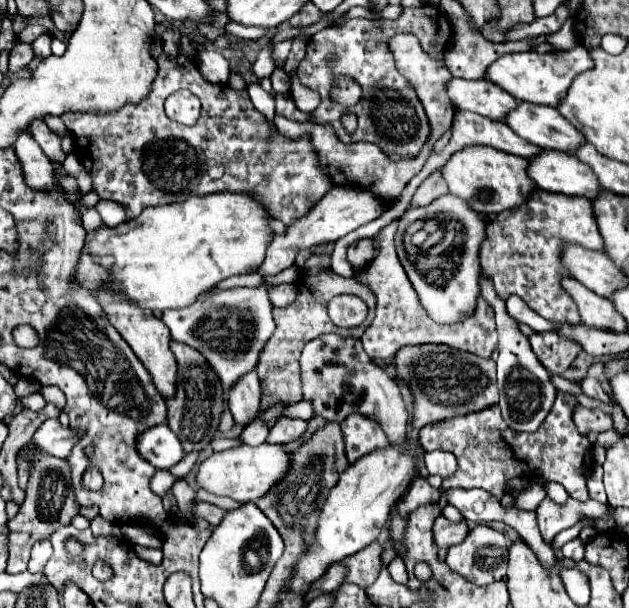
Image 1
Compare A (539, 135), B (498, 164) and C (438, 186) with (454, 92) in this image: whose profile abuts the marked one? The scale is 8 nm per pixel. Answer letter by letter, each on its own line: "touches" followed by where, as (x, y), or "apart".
A: touches (512, 111)
B: apart
C: apart

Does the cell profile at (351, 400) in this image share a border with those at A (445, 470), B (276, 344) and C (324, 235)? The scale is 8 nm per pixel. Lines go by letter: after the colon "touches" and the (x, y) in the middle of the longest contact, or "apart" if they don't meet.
A: apart
B: touches (313, 340)
C: apart

